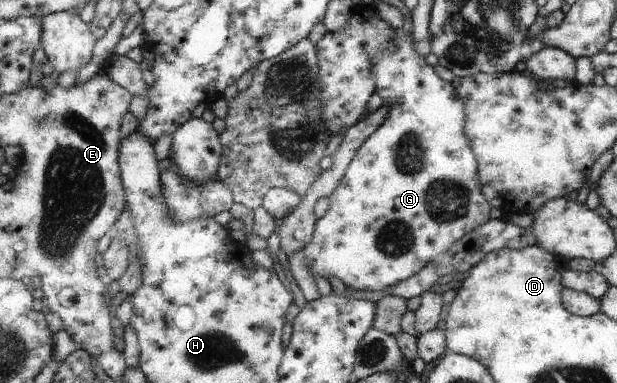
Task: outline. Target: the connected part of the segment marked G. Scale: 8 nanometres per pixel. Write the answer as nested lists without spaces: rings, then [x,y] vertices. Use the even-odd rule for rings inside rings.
[[[396,29],[396,36],[392,40],[392,48],[379,52],[375,56],[375,66],[373,74],[377,93],[383,97],[384,102],[392,101],[395,107],[386,122],[362,145],[356,158],[348,167],[346,176],[342,179],[340,186],[336,188],[334,194],[329,196],[330,210],[328,214],[317,220],[316,232],[312,240],[303,248],[307,265],[314,276],[318,275],[327,280],[330,276],[335,276],[341,280],[348,291],[362,291],[365,293],[379,293],[383,290],[391,289],[399,282],[407,281],[417,275],[424,267],[438,260],[450,251],[456,241],[472,229],[483,225],[488,218],[488,203],[482,196],[480,184],[478,184],[477,162],[475,153],[471,150],[470,143],[464,134],[464,108],[462,103],[456,98],[455,86],[450,81],[444,81],[436,72],[434,67],[426,64],[424,57],[416,50],[414,39],[410,34],[404,34],[401,29]]]

